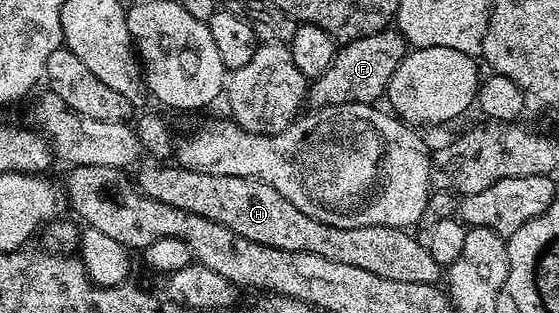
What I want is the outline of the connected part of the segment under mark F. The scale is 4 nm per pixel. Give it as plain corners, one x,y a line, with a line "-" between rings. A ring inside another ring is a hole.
388,29
373,37
361,37
352,43
344,43
336,50
333,65
309,87
309,103
312,108
340,107
346,103
378,104
386,96
387,86
397,73
397,65
407,56
409,44
398,30

